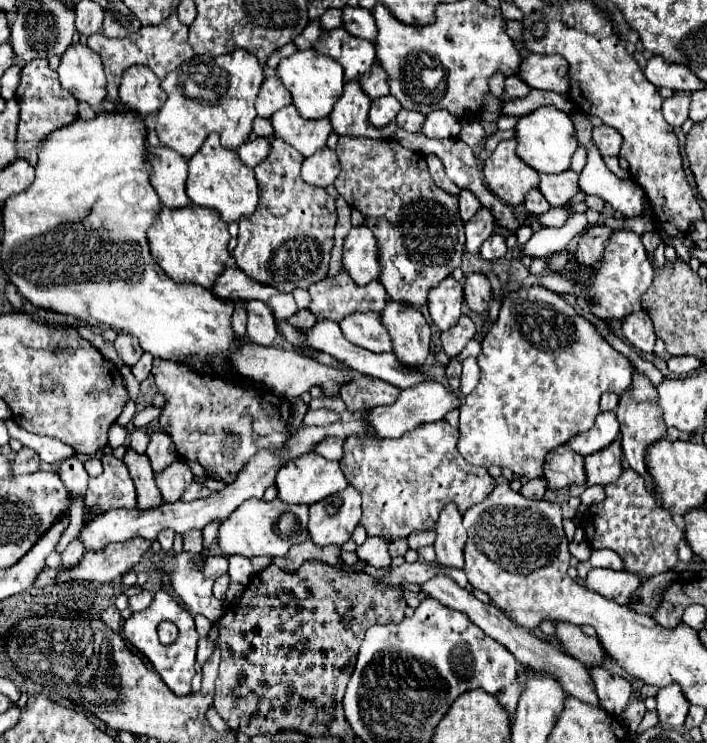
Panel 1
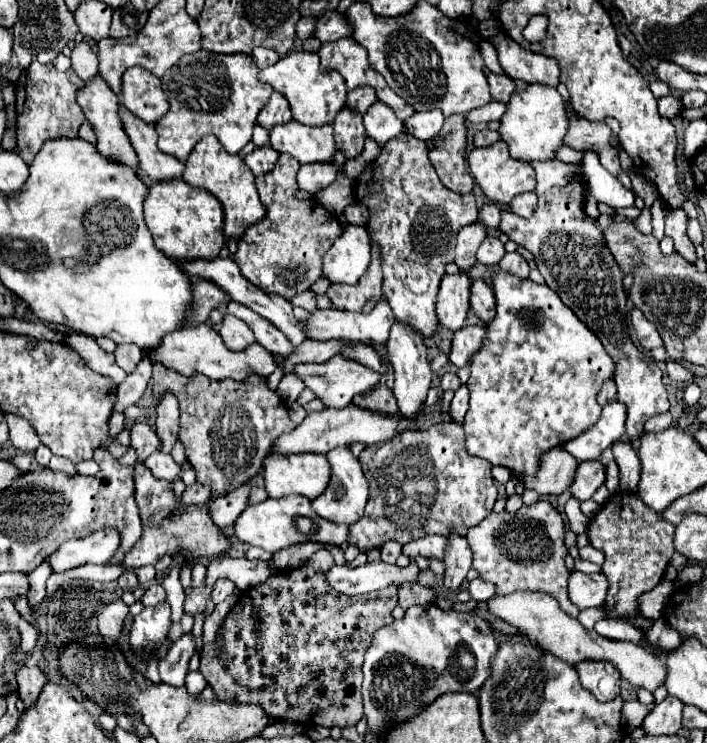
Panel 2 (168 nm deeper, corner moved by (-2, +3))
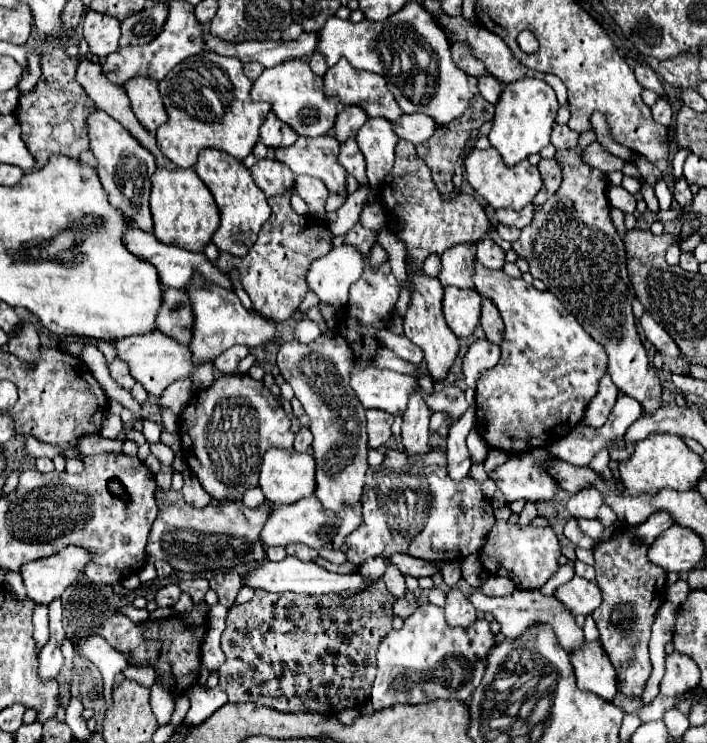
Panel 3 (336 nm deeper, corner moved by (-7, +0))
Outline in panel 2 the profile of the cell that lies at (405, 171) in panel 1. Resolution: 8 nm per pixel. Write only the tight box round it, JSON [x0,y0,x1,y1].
[355,132,477,338]

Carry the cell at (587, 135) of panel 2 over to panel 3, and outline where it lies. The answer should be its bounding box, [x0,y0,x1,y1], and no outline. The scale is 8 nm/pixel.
[552,125,578,149]

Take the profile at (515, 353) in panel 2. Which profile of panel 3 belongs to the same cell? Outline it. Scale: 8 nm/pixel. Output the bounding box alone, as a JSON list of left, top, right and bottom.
[474,263,606,455]

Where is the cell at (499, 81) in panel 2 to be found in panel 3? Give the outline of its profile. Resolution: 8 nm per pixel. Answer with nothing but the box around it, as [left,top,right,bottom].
[478,75,504,105]

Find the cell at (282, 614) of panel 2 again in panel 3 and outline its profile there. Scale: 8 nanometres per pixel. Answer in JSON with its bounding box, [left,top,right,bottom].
[220,579,396,715]

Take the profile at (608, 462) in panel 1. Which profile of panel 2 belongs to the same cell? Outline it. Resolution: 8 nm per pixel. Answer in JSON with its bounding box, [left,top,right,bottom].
[571,460,605,502]

